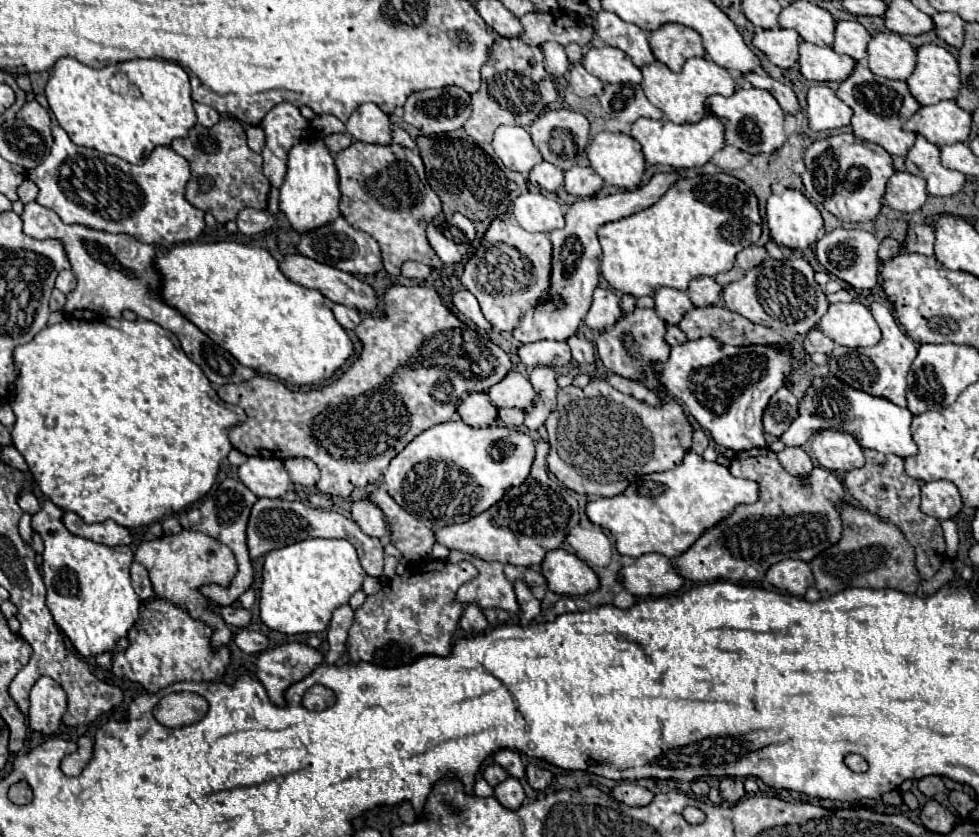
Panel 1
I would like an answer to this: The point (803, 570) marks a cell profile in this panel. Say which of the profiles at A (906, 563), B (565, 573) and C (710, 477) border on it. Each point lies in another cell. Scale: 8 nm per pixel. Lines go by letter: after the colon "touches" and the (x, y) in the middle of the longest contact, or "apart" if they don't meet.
A: touches (813, 574)
B: apart
C: apart

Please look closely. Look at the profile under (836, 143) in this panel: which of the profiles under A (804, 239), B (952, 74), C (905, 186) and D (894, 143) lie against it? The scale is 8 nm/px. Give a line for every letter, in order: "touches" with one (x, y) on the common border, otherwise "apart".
A: touches (811, 199)
B: apart
C: touches (886, 184)
D: touches (870, 142)

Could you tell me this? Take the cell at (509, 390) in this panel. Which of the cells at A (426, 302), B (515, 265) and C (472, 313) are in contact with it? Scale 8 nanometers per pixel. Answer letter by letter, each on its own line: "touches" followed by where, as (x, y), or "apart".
A: touches (500, 379)
B: apart
C: apart

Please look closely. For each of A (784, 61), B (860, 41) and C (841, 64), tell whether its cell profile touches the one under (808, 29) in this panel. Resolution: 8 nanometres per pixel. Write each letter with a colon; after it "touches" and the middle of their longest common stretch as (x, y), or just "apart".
A: touches (791, 28)
B: touches (834, 33)
C: touches (815, 44)

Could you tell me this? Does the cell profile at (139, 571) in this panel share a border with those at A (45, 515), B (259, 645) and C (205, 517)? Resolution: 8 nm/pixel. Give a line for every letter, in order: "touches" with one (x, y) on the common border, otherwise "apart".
A: touches (131, 583)
B: apart
C: apart

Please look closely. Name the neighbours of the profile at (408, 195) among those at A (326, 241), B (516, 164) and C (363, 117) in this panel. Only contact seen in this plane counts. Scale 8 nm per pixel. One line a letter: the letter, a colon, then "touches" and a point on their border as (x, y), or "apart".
A: touches (367, 234)
B: apart
C: touches (372, 143)

